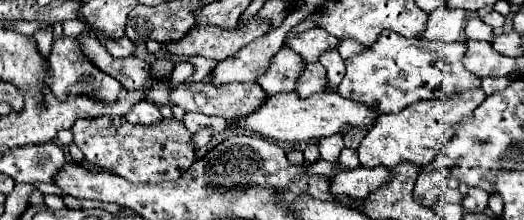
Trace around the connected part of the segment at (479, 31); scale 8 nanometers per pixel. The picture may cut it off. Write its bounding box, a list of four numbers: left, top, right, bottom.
[465,18,493,42]

